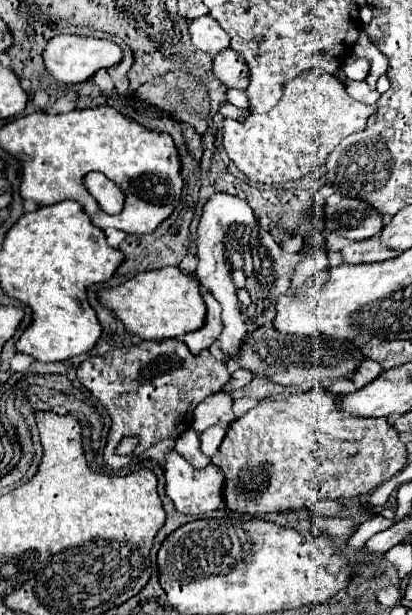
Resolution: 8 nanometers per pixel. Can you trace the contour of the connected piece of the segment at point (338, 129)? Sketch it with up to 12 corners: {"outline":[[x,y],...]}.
{"outline":[[308,69],[272,111],[222,121],[254,183],[298,181],[376,105]]}

